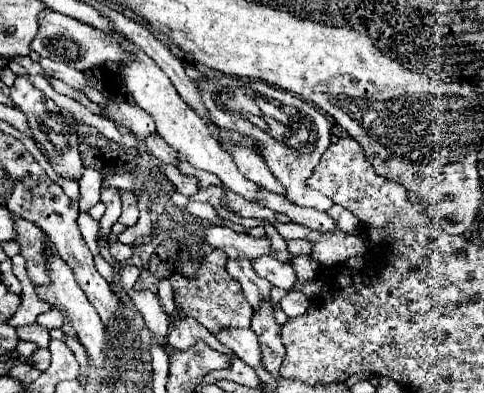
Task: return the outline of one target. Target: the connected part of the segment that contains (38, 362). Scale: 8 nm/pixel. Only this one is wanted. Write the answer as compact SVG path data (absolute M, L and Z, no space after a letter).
M38 348L31 356L27 357L27 363L43 372L49 367L50 357L48 348Z

